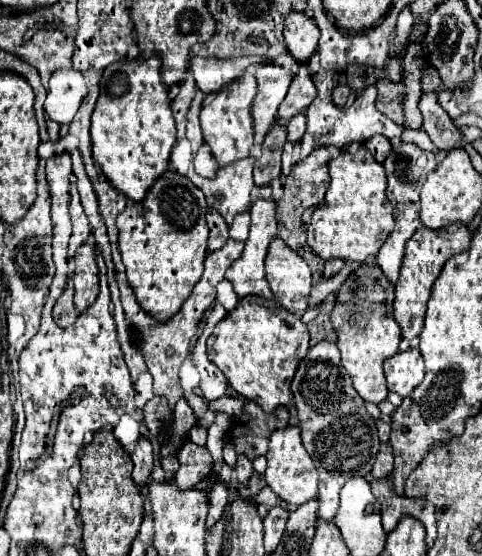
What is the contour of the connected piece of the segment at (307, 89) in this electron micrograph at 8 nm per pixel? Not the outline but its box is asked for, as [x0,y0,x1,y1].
[277,63,317,125]

